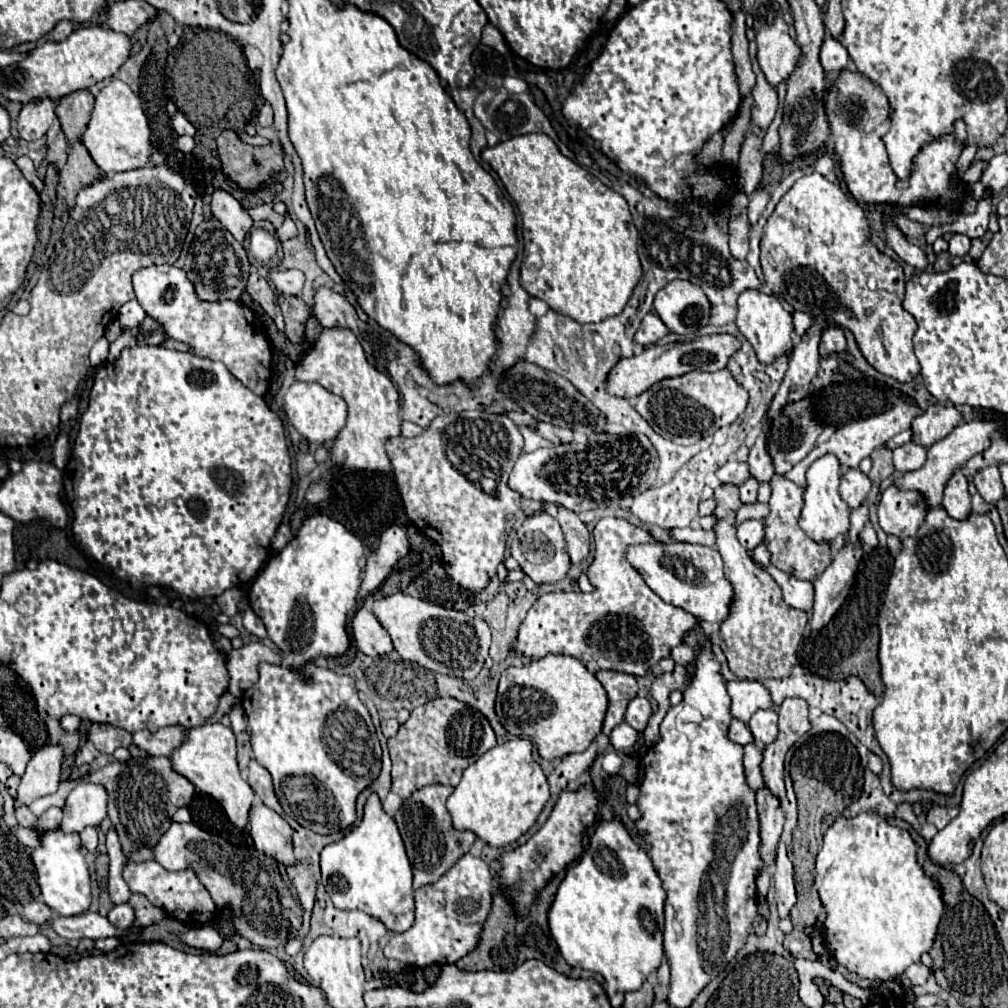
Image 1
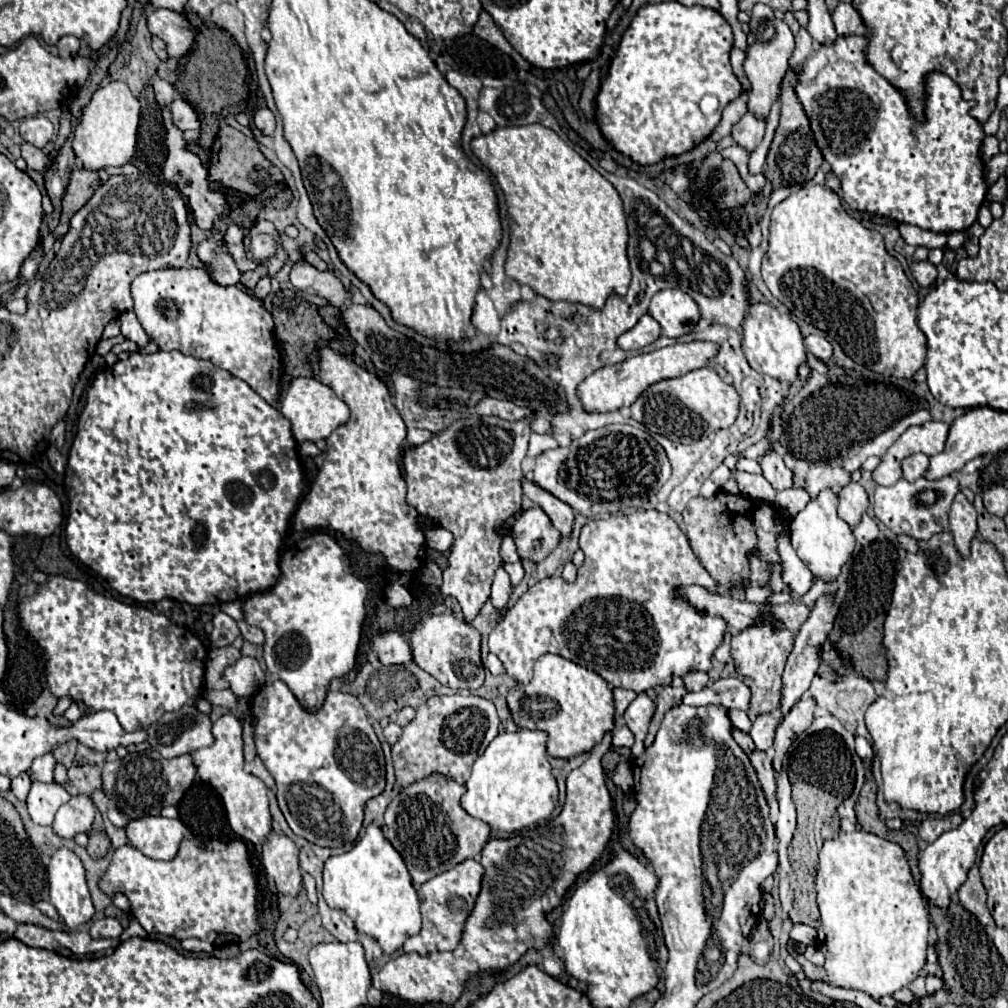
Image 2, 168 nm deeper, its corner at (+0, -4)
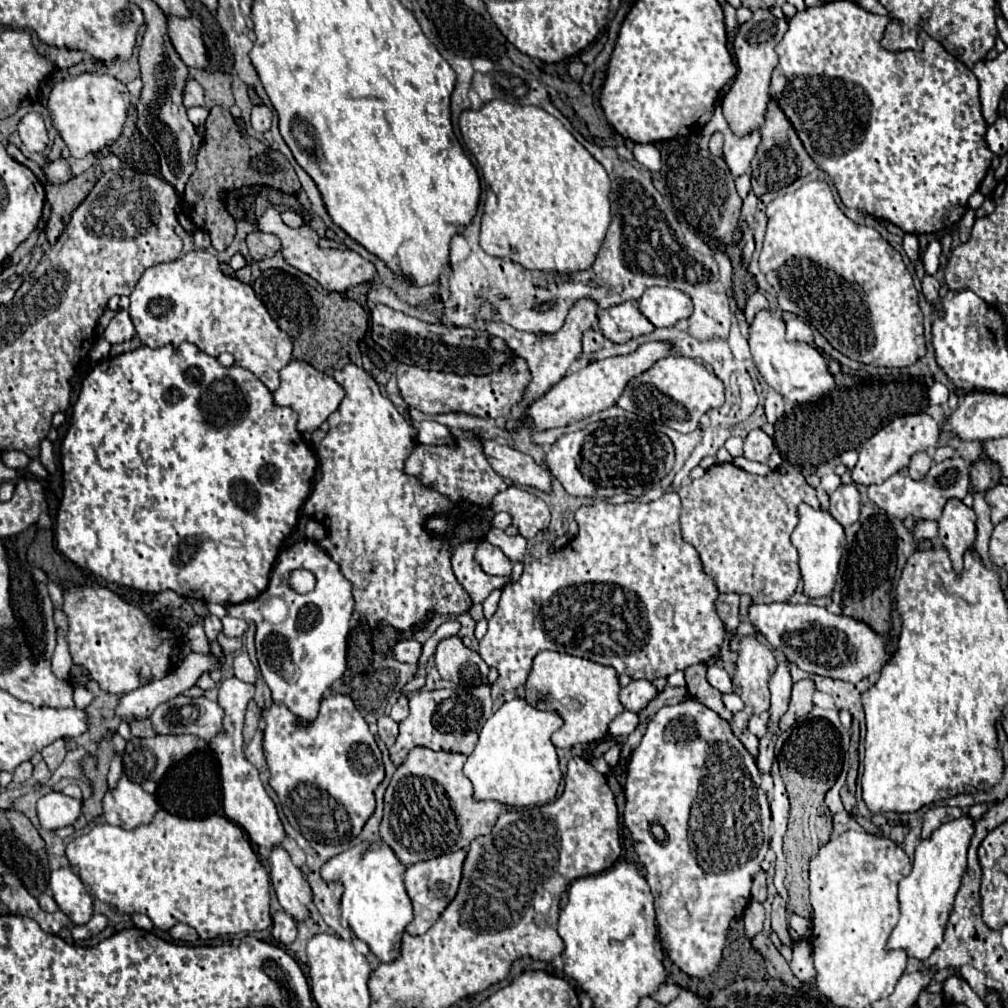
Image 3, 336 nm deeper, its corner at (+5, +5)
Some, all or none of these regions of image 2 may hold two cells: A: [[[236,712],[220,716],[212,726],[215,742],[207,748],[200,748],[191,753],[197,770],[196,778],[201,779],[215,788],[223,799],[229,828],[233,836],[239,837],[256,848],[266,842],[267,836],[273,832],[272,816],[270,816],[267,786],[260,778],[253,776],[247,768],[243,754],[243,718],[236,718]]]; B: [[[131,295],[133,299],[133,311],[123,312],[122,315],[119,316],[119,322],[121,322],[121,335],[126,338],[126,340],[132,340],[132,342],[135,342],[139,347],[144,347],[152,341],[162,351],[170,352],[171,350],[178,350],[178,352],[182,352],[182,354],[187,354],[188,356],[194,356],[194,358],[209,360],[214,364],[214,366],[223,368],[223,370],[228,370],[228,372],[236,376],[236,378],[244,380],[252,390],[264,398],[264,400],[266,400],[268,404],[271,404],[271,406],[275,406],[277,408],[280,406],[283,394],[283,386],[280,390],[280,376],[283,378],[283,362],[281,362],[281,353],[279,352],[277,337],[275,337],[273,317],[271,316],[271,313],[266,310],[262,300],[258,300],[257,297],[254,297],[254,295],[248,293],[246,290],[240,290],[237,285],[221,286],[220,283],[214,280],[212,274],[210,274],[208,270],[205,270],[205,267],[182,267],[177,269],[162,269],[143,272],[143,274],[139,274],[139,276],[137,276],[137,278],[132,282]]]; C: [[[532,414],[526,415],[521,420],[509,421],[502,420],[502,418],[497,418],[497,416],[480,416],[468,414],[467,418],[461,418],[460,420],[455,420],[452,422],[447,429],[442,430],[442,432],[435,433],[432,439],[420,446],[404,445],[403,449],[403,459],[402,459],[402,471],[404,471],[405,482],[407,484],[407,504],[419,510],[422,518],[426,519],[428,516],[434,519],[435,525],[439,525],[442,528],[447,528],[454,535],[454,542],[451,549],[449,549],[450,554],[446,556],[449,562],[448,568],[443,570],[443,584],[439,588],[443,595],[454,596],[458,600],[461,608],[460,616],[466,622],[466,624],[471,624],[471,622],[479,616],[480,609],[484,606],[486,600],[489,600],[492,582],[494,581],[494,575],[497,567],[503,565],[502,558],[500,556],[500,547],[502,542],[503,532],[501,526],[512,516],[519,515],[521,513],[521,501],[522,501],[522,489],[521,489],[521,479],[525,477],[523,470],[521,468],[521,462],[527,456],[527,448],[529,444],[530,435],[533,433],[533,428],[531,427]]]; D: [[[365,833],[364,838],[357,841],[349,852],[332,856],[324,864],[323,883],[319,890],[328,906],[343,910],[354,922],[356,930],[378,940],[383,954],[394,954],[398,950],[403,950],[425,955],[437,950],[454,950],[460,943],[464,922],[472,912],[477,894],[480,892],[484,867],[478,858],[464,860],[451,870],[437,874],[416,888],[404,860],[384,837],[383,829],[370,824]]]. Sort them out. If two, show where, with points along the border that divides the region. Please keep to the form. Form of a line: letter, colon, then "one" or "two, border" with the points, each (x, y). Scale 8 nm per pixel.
A: one
B: two, border (133, 311), (141, 326), (150, 340)
C: one
D: two, border (416, 888), (420, 929), (403, 943), (402, 949)

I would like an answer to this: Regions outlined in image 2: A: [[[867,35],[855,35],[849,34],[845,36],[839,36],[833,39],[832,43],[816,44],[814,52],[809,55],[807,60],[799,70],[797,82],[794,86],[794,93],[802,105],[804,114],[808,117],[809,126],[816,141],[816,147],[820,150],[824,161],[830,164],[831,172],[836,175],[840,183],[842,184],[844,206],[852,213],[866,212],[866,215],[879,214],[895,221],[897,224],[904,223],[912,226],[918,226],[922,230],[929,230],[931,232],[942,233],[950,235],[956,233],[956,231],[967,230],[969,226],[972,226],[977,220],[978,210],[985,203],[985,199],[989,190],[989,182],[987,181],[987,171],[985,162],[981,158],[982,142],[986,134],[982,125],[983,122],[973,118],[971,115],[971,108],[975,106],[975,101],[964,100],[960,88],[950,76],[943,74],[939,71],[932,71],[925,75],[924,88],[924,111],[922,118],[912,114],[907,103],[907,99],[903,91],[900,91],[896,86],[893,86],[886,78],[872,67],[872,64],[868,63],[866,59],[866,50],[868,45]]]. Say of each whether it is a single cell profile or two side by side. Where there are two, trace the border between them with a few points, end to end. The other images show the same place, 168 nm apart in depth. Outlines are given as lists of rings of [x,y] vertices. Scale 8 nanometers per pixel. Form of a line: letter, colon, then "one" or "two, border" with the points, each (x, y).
A: one

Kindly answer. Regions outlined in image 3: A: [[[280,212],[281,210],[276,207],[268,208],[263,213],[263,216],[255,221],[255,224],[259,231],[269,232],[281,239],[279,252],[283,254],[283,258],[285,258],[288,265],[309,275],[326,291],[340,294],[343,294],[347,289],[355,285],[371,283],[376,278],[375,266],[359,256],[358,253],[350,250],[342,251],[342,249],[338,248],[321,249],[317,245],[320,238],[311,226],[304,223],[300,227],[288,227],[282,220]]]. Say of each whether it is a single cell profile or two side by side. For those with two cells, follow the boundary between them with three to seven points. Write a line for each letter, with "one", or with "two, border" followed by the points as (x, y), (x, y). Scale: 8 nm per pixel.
A: one

